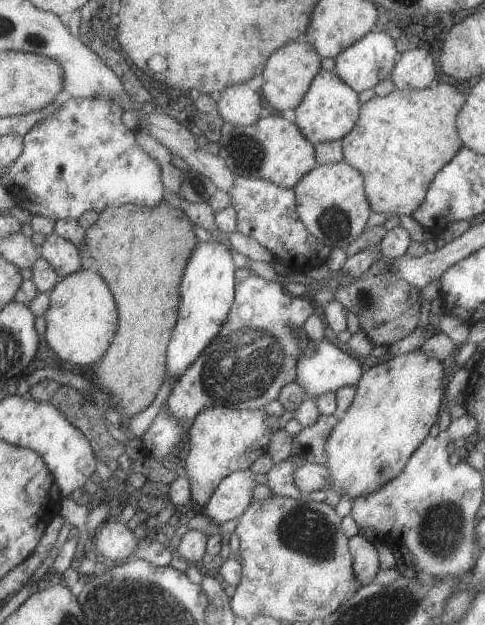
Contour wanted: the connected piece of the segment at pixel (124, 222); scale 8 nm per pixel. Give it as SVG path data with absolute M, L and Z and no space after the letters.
M162 199L157 206L153 206L151 209L149 207L133 207L132 205L122 205L119 207L107 206L100 211L95 224L93 224L89 230L86 230L86 244L89 248L89 252L91 252L91 256L93 256L93 260L95 260L97 264L97 273L105 280L106 286L111 288L110 292L111 295L114 296L114 302L119 304L119 306L117 306L118 331L115 334L114 341L111 342L109 349L101 358L101 361L89 372L93 372L93 378L95 378L98 383L97 386L101 388L103 392L107 392L114 400L114 406L117 410L115 422L121 427L123 427L124 424L120 424L119 420L126 422L133 415L144 411L155 398L163 381L166 380L166 350L179 309L179 280L181 279L181 274L183 274L183 268L185 264L187 264L187 258L192 256L193 248L195 248L195 244L198 242L191 224L192 222L188 220L188 217L179 208L174 208L171 204L168 204Z

